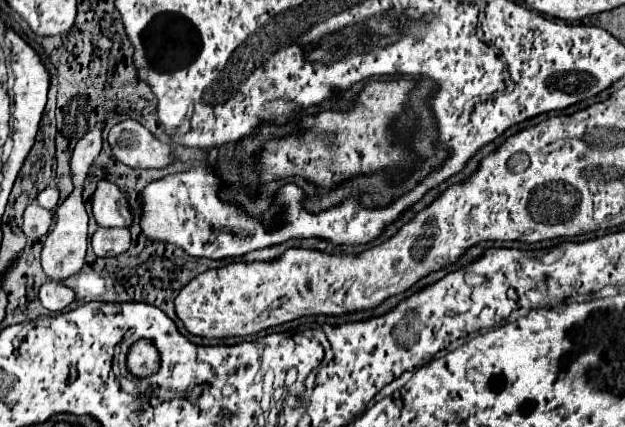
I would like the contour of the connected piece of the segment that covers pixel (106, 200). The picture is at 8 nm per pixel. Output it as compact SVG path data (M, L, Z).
M102 179L92 197L92 213L102 227L126 227L132 225L132 213L128 197L114 183Z

